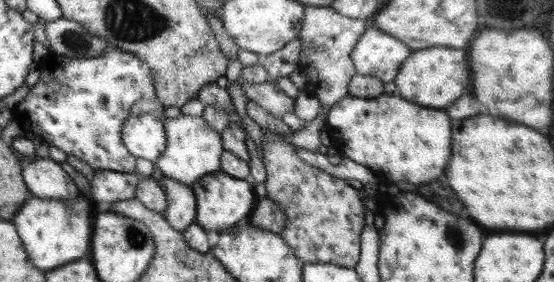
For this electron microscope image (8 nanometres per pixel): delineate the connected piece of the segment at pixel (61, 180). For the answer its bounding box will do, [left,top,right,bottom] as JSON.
[21,157,80,199]

